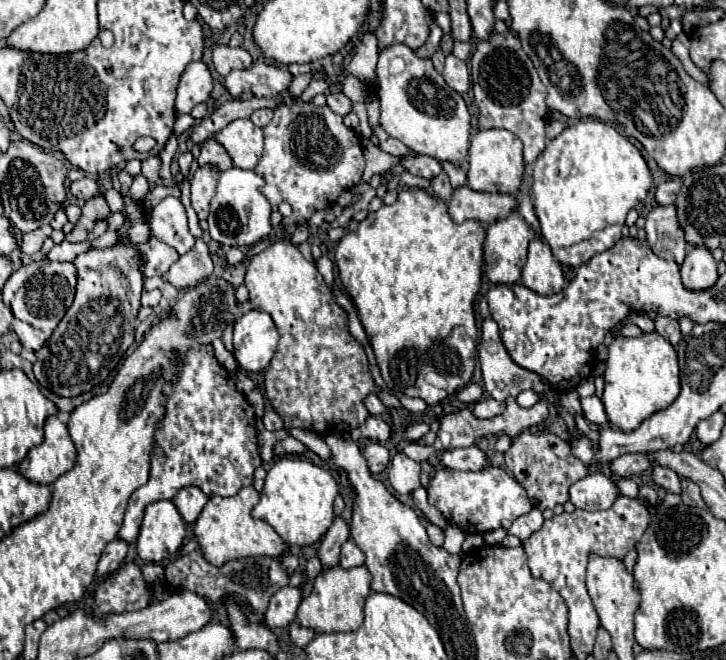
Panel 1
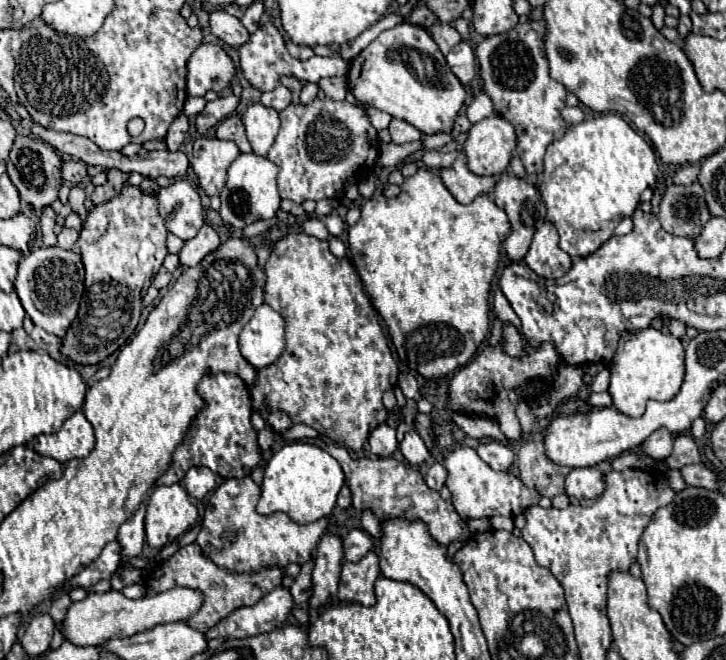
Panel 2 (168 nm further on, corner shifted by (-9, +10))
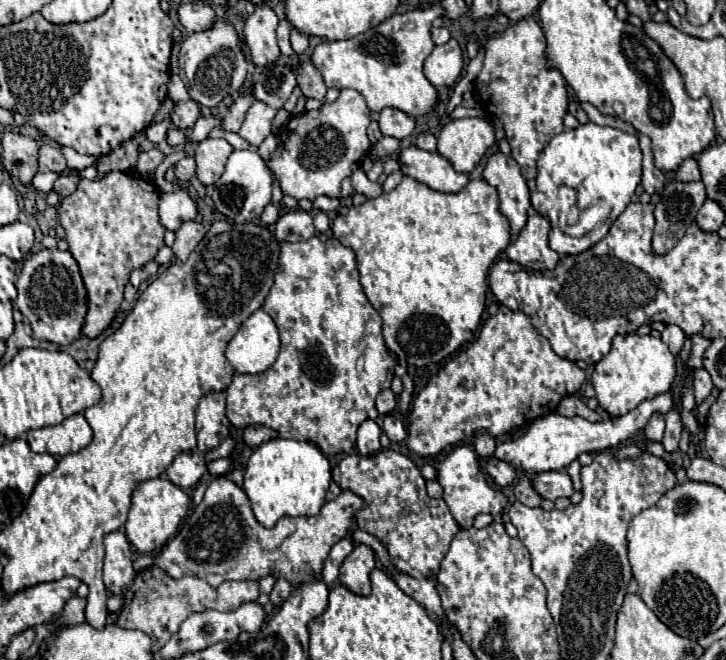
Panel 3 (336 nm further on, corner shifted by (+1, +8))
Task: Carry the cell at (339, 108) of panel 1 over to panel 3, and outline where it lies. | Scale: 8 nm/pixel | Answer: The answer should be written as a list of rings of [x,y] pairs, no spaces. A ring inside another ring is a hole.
[[[312,62],[300,64],[300,68],[296,70],[296,76],[298,76],[298,86],[300,86],[300,90],[302,90],[302,94],[306,98],[324,100],[324,96],[326,96],[326,84],[320,78],[320,72],[312,66]]]

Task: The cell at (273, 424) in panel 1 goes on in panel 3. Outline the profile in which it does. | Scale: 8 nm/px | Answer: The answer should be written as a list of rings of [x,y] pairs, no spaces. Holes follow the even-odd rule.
[[[248,426],[244,430],[244,434],[242,434],[242,440],[250,448],[254,448],[254,446],[260,446],[260,442],[268,442],[268,438],[276,438],[276,436],[278,434],[272,428],[266,428],[266,426]]]

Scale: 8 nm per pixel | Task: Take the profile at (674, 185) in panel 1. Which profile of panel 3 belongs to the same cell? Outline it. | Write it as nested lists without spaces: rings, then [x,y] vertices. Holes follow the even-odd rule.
[[[688,158],[678,170],[676,170],[676,180],[678,182],[692,182],[692,180],[700,180],[700,172],[698,172],[698,162],[694,158]]]

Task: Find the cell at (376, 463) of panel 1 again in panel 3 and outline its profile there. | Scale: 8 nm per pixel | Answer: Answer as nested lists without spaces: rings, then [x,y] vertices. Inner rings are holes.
[[[366,420],[360,424],[358,428],[358,452],[362,456],[368,456],[368,454],[376,454],[382,446],[380,446],[380,426],[374,422],[374,420]]]

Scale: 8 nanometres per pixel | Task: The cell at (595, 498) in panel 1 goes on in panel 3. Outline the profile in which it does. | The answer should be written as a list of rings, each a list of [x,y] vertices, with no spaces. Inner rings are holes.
[[[542,472],[534,478],[534,488],[542,498],[556,500],[556,498],[570,498],[574,494],[572,480],[566,472]]]

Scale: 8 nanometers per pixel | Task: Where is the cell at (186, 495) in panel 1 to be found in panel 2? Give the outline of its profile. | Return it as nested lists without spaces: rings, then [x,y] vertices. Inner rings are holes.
[[[194,466],[186,472],[182,484],[192,498],[202,500],[208,492],[212,492],[216,488],[216,474],[206,466],[198,466],[198,468]]]

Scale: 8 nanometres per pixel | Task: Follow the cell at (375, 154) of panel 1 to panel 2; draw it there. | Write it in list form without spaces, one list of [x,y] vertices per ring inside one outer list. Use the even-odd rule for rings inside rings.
[[[367,108],[368,112],[370,112],[370,120],[372,120],[372,124],[374,124],[374,128],[378,128],[378,130],[384,130],[384,128],[388,128],[388,124],[390,124],[390,120],[392,120],[392,116],[390,114],[386,114],[386,112],[378,112],[376,108]]]

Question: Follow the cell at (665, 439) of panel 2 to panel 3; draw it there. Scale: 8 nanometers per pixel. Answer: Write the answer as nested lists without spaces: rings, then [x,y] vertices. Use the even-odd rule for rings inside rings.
[[[654,414],[644,428],[644,438],[648,442],[662,442],[662,436],[664,436],[664,416]]]

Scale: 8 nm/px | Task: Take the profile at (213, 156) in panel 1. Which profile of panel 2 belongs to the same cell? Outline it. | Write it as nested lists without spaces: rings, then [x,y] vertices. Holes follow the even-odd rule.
[[[228,116],[224,118],[218,128],[216,128],[216,136],[218,138],[226,138],[226,140],[234,140],[240,148],[240,152],[250,152],[252,146],[246,138],[246,130],[244,130],[244,122],[240,116]]]

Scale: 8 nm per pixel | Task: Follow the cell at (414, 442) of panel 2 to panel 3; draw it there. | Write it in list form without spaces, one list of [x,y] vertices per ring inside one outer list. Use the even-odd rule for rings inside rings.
[[[386,416],[386,418],[384,418],[382,428],[384,428],[384,432],[388,434],[390,442],[394,442],[394,444],[404,442],[404,440],[406,440],[406,436],[408,436],[408,434],[406,434],[406,430],[404,430],[402,420],[398,420],[398,418],[394,418],[394,416]]]

